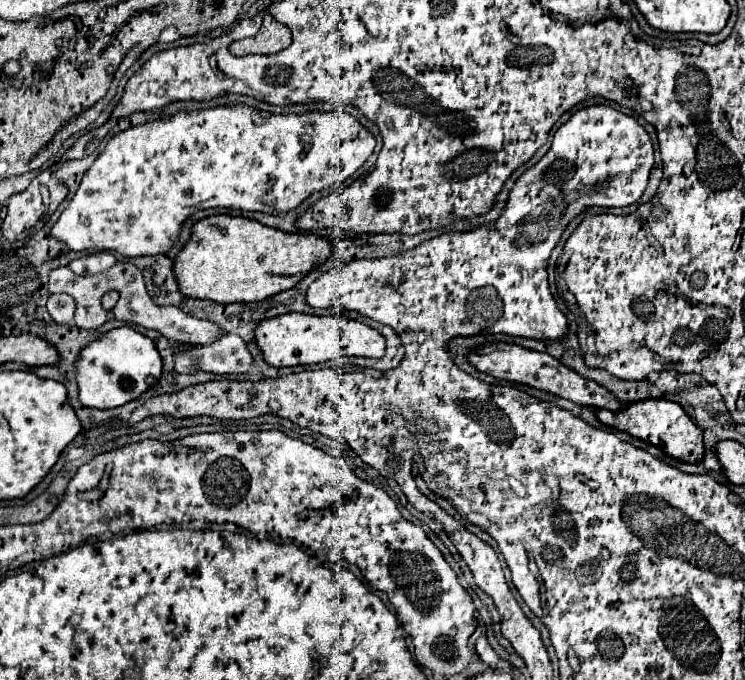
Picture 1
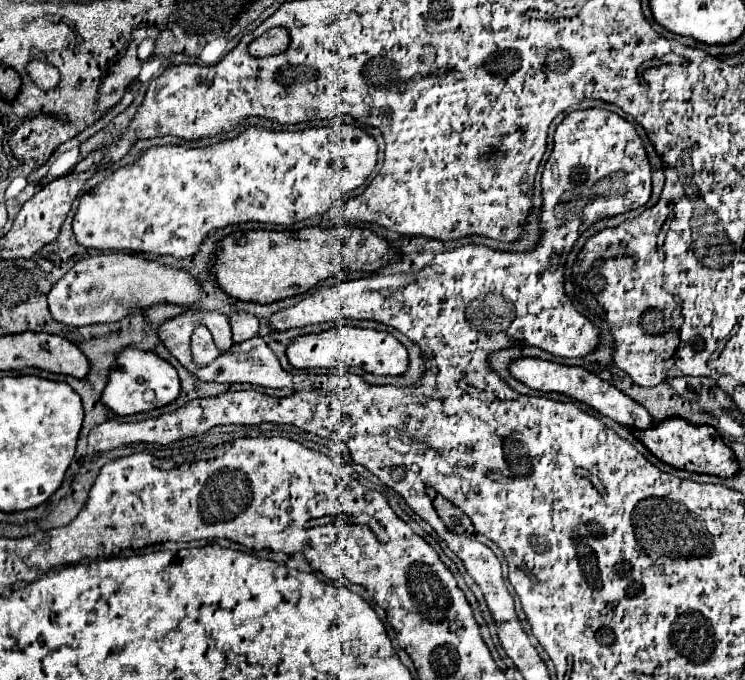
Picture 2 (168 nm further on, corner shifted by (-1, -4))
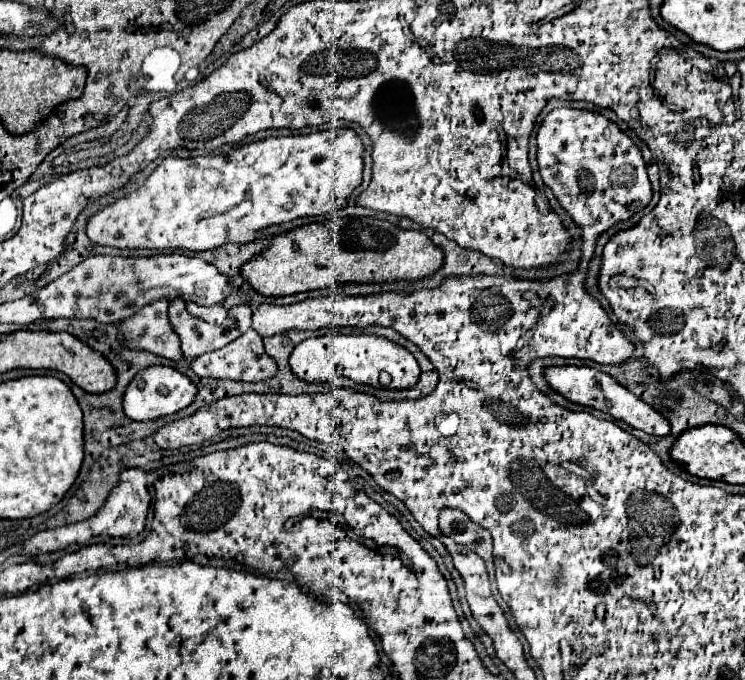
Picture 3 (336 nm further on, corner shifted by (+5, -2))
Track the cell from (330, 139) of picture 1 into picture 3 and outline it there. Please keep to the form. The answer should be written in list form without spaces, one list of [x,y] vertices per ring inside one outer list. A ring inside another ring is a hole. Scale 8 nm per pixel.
[[[351,128],[311,132],[305,136],[267,138],[233,148],[227,158],[165,158],[137,192],[109,204],[89,218],[87,236],[115,248],[187,248],[211,250],[225,244],[249,244],[257,232],[303,216],[323,216],[347,206],[347,198],[363,180],[363,144]]]

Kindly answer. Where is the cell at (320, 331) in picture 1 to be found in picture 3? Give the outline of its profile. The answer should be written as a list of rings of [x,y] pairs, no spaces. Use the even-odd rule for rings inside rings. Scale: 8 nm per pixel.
[[[337,334],[337,336],[317,336],[317,338],[303,340],[301,344],[295,346],[295,350],[289,358],[289,364],[297,378],[301,378],[305,382],[313,382],[313,384],[333,382],[333,380],[345,376],[357,384],[367,384],[367,386],[377,388],[379,372],[387,372],[393,378],[391,388],[405,390],[405,388],[413,388],[421,374],[421,368],[411,352],[407,352],[405,348],[401,348],[399,344],[395,344],[387,338],[367,336],[367,334],[361,334],[361,336]]]

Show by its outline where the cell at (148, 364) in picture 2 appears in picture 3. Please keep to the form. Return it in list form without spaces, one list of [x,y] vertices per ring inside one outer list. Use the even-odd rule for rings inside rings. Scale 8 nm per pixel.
[[[151,366],[151,368],[141,370],[133,378],[133,382],[127,386],[127,392],[123,396],[123,408],[129,418],[147,422],[147,420],[169,416],[187,408],[195,400],[195,396],[197,396],[197,386],[185,374],[169,366]]]

